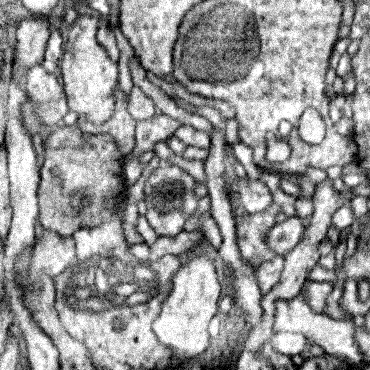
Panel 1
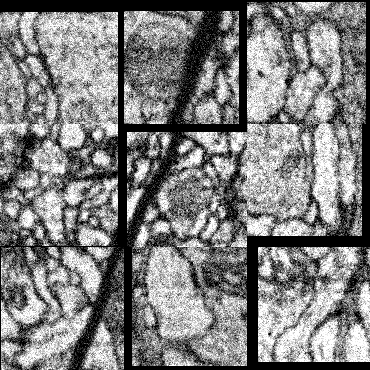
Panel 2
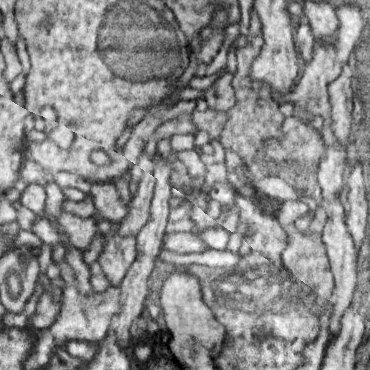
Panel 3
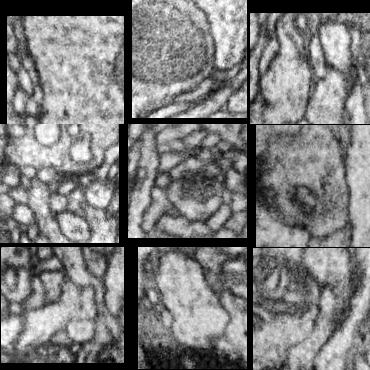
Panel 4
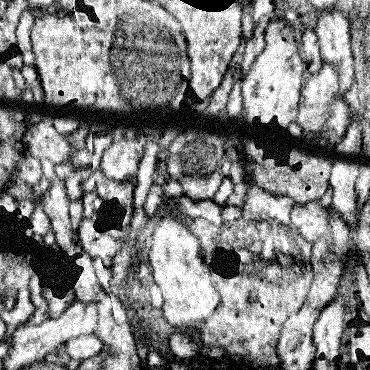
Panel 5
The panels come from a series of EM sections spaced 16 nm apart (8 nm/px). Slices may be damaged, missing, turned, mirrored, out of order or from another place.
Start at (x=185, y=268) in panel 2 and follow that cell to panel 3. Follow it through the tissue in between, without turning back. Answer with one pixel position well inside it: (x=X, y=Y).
(x=196, y=338)

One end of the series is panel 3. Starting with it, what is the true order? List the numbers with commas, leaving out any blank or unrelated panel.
3, 4, 1, 5, 2

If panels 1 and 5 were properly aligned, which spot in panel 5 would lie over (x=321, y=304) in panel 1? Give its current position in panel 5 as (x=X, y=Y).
(x=50, y=310)

